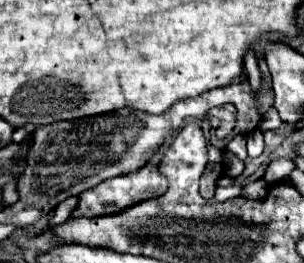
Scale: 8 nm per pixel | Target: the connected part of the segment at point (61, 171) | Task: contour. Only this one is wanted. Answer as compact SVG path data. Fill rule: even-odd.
M117 110L111 114L101 114L93 118L79 118L79 120L67 120L67 122L55 122L49 126L41 126L33 132L33 146L27 154L27 168L25 176L21 178L21 198L25 206L37 206L43 214L55 210L57 204L63 200L81 194L83 190L89 190L97 186L99 182L115 176L123 176L129 172L135 172L143 168L149 160L149 156L171 136L169 120L155 114L145 114L137 110Z

